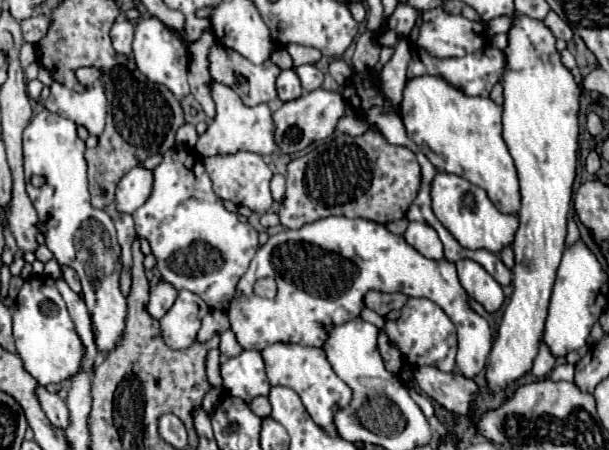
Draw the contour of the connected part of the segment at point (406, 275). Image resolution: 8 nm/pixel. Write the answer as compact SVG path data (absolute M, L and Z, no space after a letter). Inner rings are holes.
M329 216L305 224L299 230L285 230L271 236L267 244L257 250L249 270L239 280L227 316L243 350L263 350L275 342L323 346L327 340L323 326L357 318L363 310L363 296L369 290L401 292L413 298L423 296L439 304L457 328L457 368L467 378L475 378L485 368L493 334L489 322L469 308L469 296L459 284L455 264L445 258L423 258L403 236L391 234L383 224L371 220ZM267 276L277 280L275 300L259 298L253 292L253 282Z

